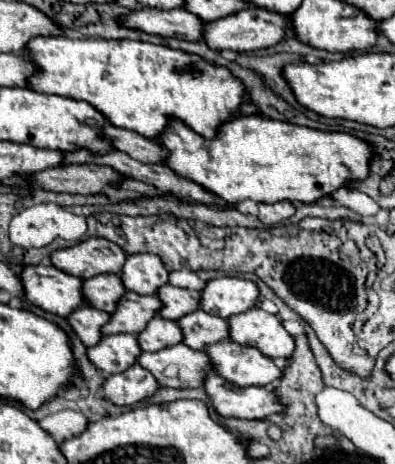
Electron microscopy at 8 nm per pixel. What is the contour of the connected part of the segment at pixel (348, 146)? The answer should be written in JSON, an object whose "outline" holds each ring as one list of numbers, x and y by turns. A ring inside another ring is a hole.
{"outline":[[238,116,222,124,214,140,202,138,200,134,184,126,180,120,170,120,160,142,168,148,170,156,166,164,176,174,214,192,226,204,238,204,240,200,246,198,254,202,268,202,268,204,278,200,314,204,330,196,332,192,348,186,350,182,366,180,370,176,370,160,376,156,376,148,368,140,362,140,358,136,346,132,312,130,306,126,298,126,282,120,270,120,264,116]]}

